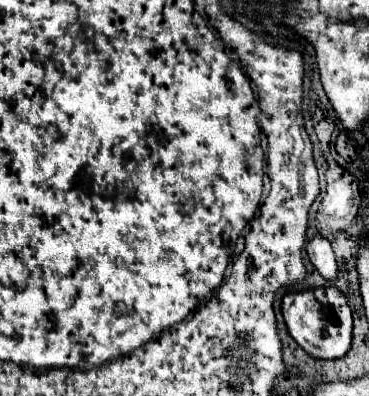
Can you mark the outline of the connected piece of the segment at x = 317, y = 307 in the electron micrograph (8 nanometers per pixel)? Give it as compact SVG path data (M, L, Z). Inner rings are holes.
M334 286L314 288L306 292L286 294L282 300L282 316L292 338L318 360L336 360L348 354L352 340L352 312L344 294Z

